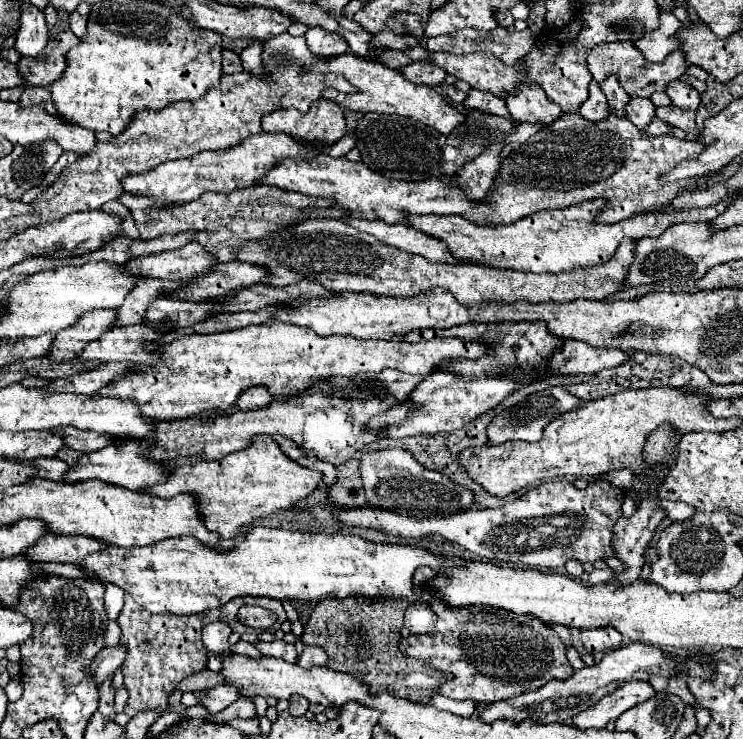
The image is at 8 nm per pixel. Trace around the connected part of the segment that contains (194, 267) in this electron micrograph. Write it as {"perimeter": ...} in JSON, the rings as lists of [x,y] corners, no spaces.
{"perimeter":[[[190,241],[180,249],[132,257],[124,263],[128,275],[134,277],[154,277],[154,279],[192,279],[206,269],[212,269],[216,263],[210,261],[210,255],[202,249],[202,245]]]}

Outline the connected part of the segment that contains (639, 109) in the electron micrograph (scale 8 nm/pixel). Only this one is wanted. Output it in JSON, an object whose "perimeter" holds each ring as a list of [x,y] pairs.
{"perimeter":[[[634,97],[630,99],[630,105],[626,105],[628,109],[628,119],[638,127],[638,129],[646,129],[650,125],[650,121],[656,117],[656,107],[650,99],[640,99]]]}

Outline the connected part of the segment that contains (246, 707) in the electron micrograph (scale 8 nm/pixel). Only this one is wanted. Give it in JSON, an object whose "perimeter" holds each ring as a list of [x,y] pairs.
{"perimeter":[[[238,699],[238,701],[234,701],[226,711],[216,713],[216,715],[214,715],[214,721],[224,723],[224,721],[236,719],[236,717],[238,717],[238,719],[254,719],[254,717],[258,717],[254,703],[250,703],[250,699]]]}

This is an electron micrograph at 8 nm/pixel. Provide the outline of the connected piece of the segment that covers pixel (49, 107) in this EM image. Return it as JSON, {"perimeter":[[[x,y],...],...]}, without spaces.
{"perimeter":[[[26,87],[20,99],[22,107],[32,107],[32,105],[42,105],[50,115],[60,115],[56,105],[50,99],[50,89],[48,87]]]}

